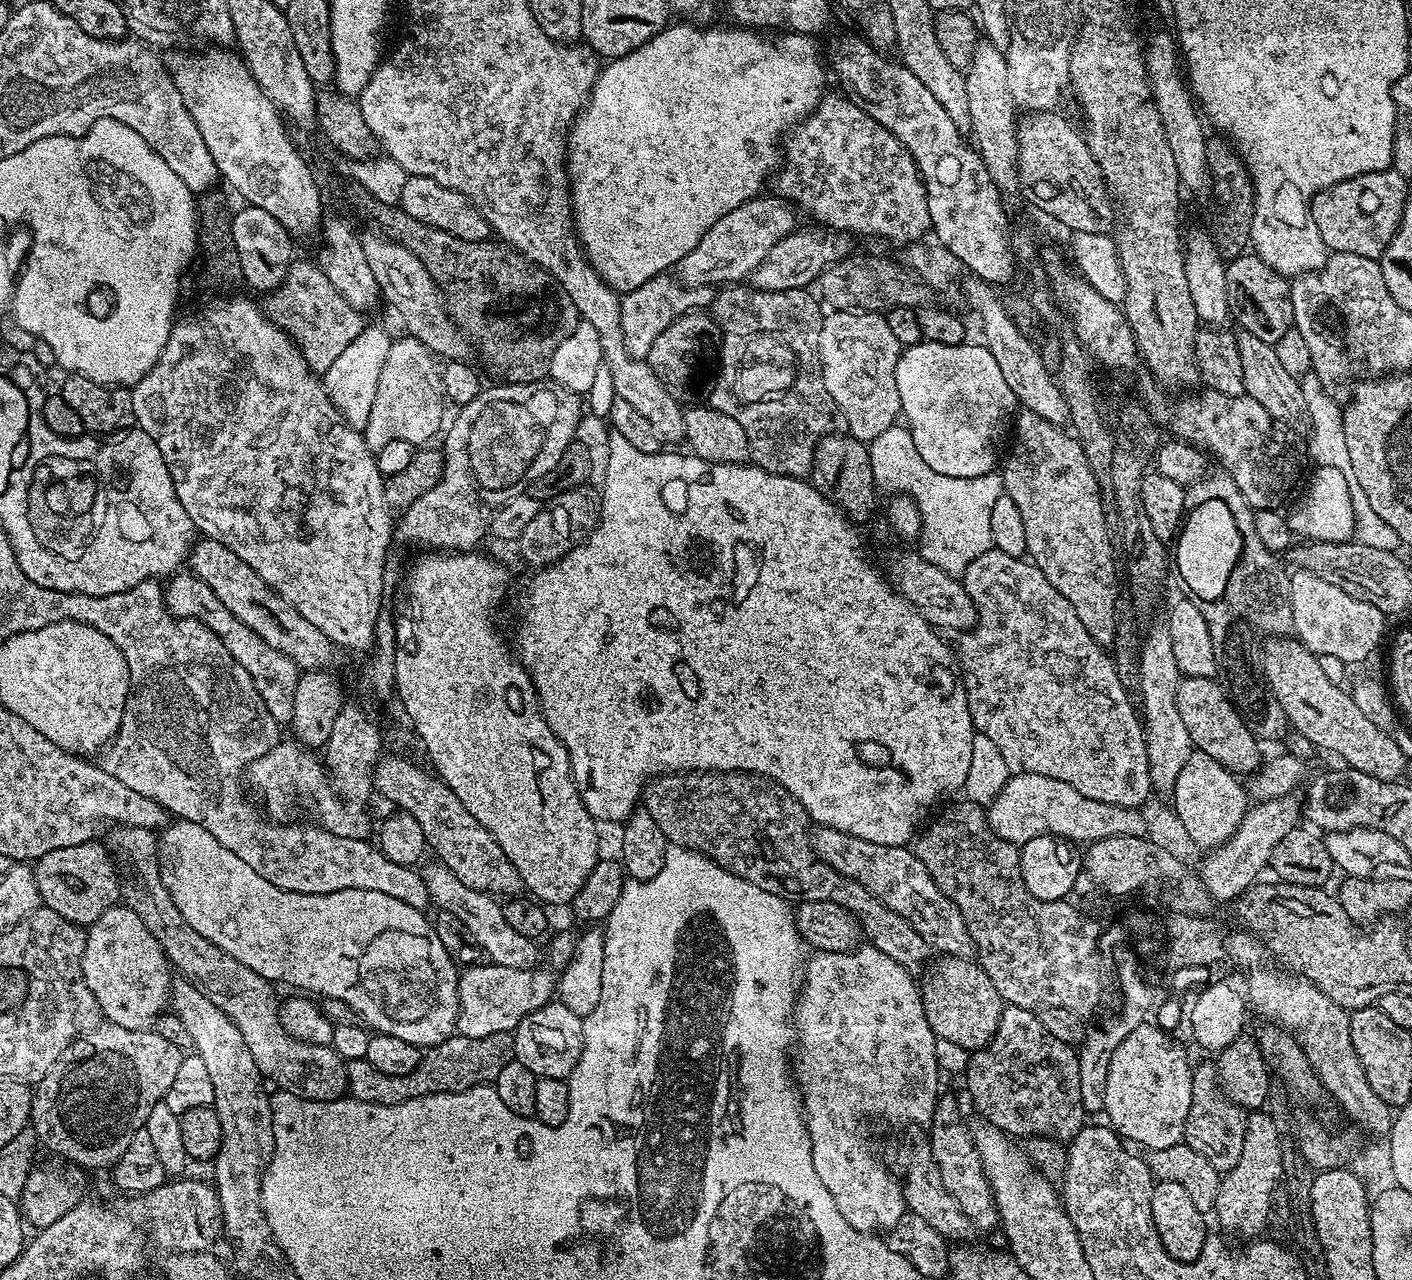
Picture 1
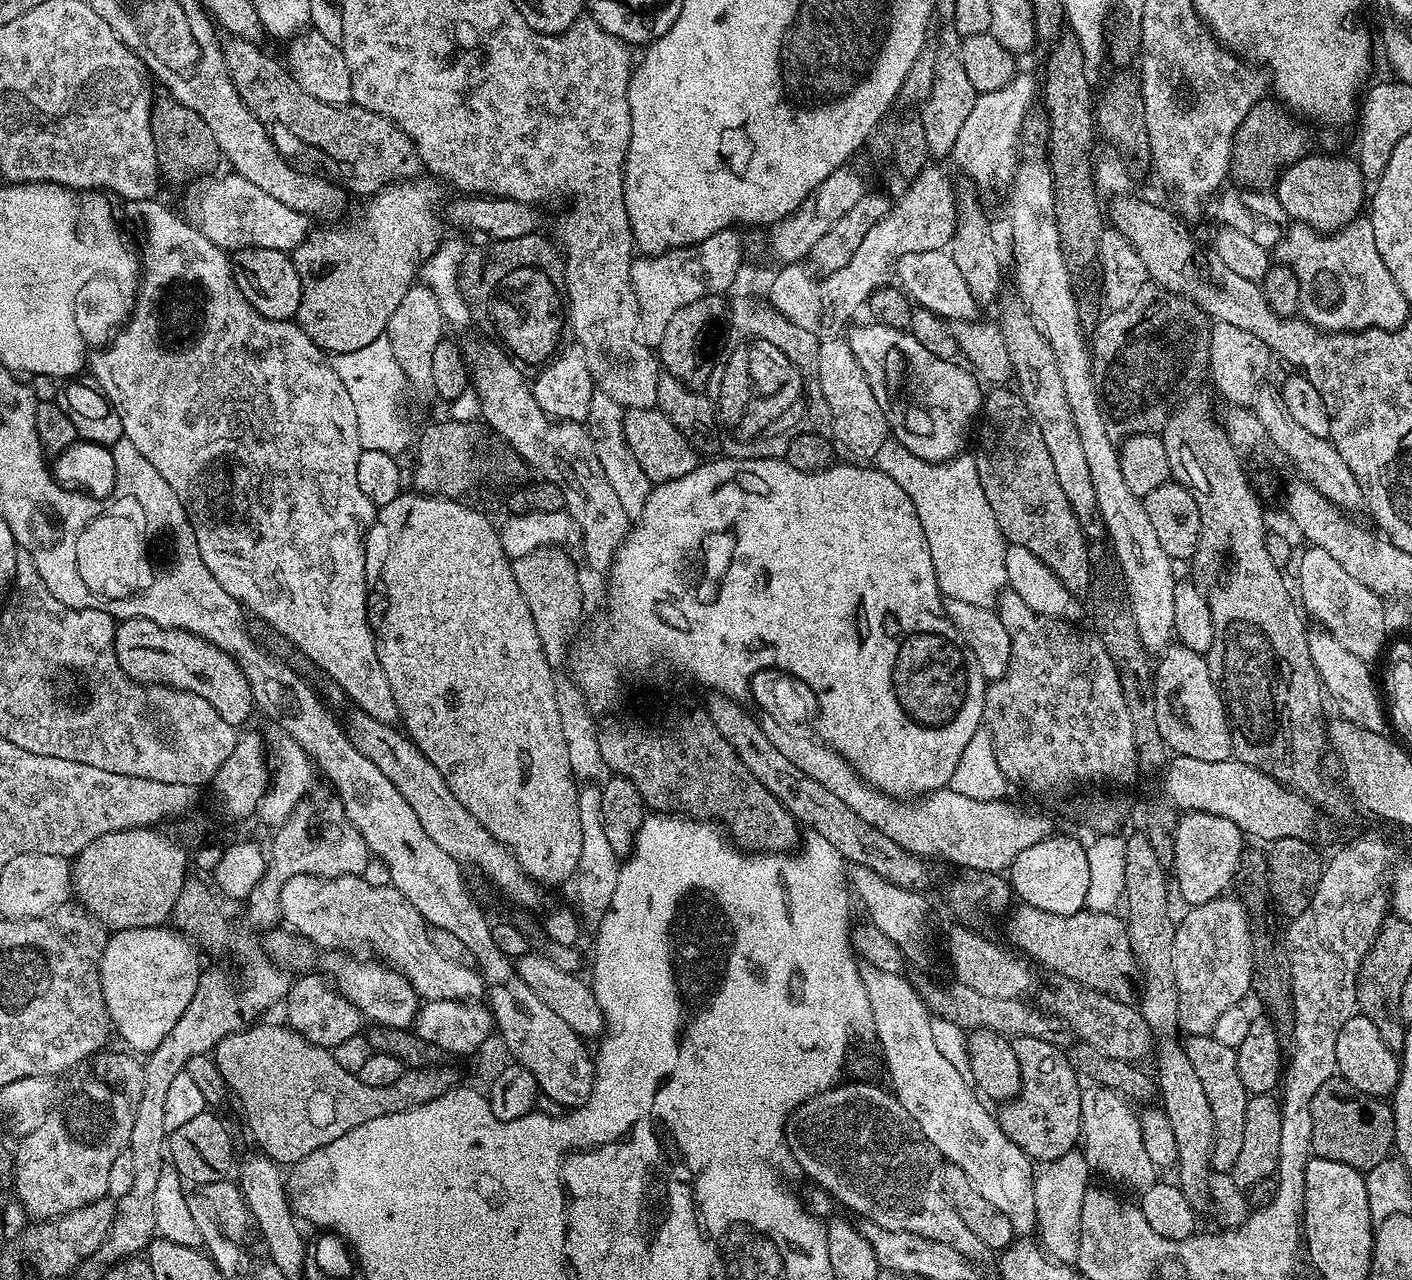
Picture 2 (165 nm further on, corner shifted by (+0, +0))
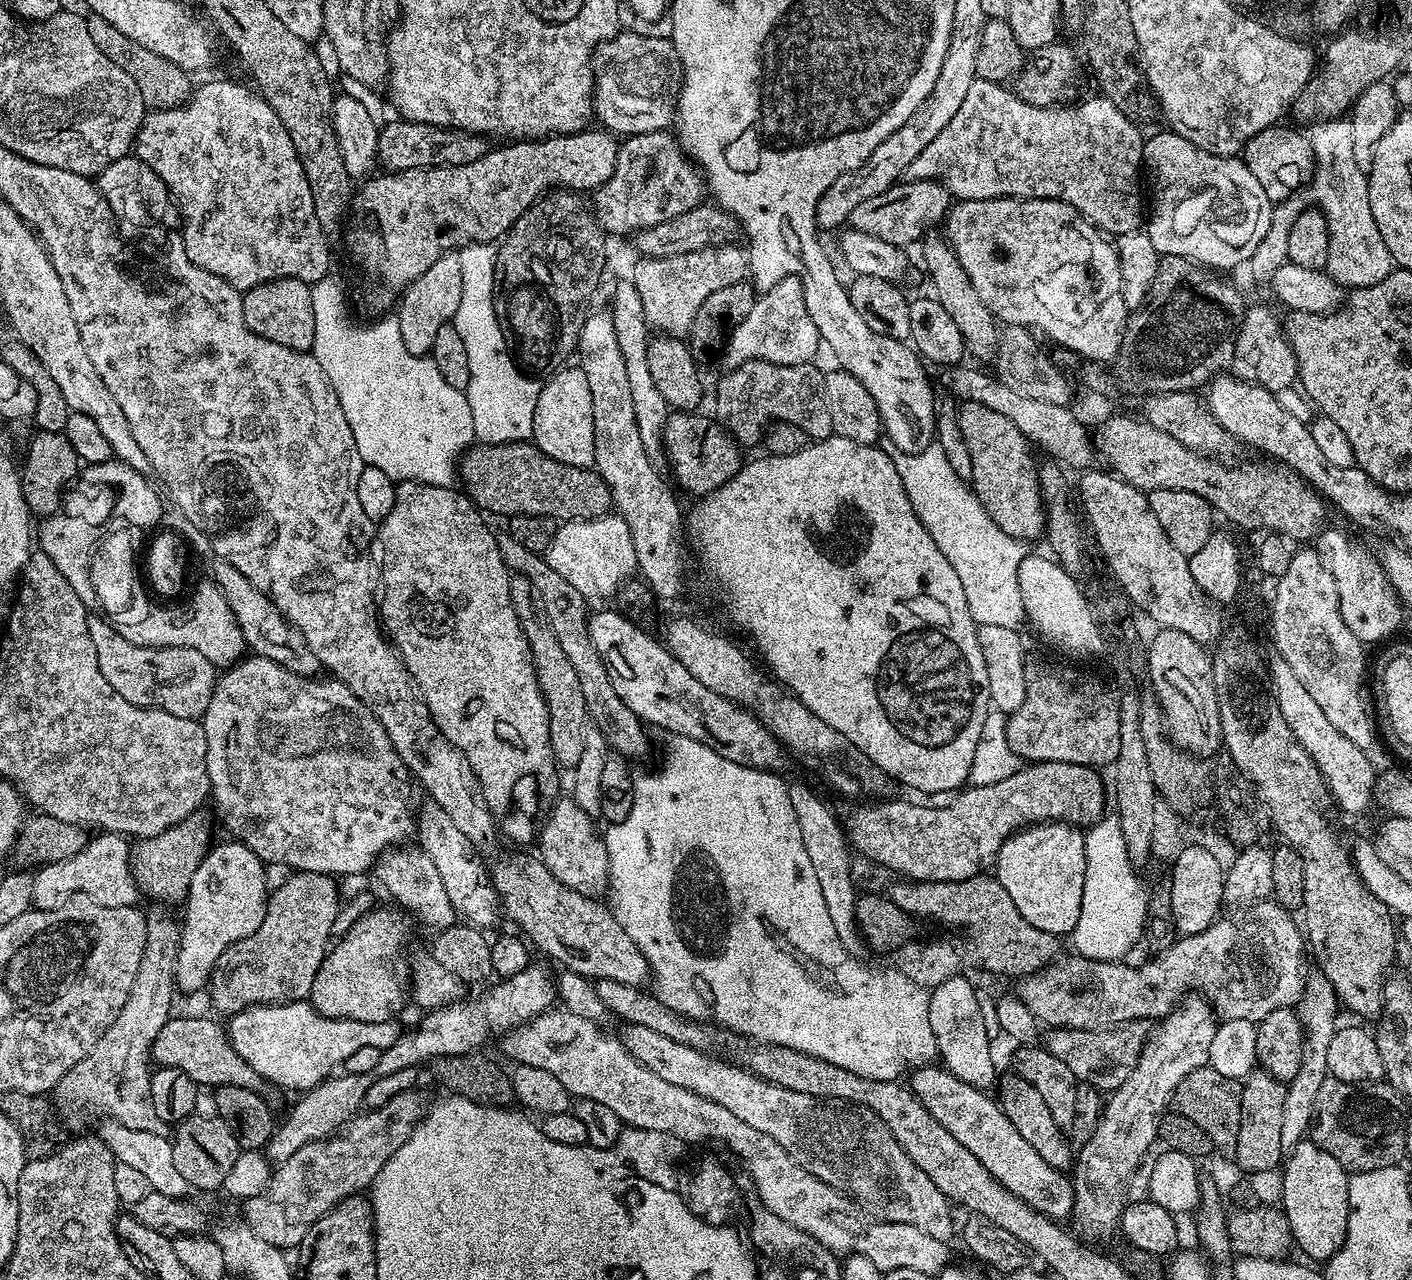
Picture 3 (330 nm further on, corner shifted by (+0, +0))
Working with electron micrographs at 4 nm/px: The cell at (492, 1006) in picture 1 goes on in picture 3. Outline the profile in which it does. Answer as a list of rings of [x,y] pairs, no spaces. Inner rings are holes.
[[[296,1000],[293,1004],[255,1004],[253,1008],[243,1008],[227,1021],[228,1041],[238,1050],[242,1062],[256,1071],[261,1081],[277,1084],[280,1088],[293,1088],[296,1094],[303,1094],[316,1084],[328,1079],[343,1065],[350,1054],[362,1050],[365,1046],[374,1046],[381,1050],[390,1047],[402,1033],[396,1020],[386,1022],[354,1022],[346,1018],[326,1018],[314,1010],[311,1003]]]

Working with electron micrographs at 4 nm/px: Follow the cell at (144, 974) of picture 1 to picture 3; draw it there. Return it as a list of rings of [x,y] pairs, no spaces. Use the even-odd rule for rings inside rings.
[[[231,842],[209,847],[202,858],[200,868],[194,870],[194,878],[190,878],[188,898],[183,905],[182,931],[180,933],[180,949],[176,959],[176,975],[174,984],[184,992],[196,992],[209,983],[212,968],[222,958],[222,950],[234,946],[242,938],[248,938],[262,926],[262,918],[266,918],[266,906],[270,895],[270,877],[266,871],[265,861],[254,854],[245,844]]]

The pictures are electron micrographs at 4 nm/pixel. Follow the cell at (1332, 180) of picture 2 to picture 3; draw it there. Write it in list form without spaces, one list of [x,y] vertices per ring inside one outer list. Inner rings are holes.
[[[1277,122],[1271,128],[1254,134],[1246,142],[1242,153],[1244,165],[1258,178],[1262,190],[1266,190],[1266,198],[1279,202],[1290,198],[1295,192],[1312,183],[1316,171],[1316,156],[1312,145],[1308,143],[1307,135],[1296,128],[1283,128],[1283,123]]]

